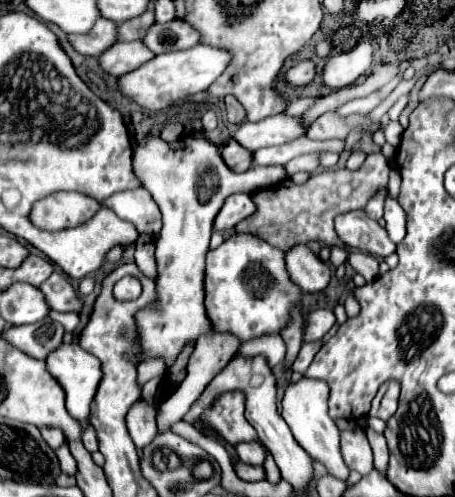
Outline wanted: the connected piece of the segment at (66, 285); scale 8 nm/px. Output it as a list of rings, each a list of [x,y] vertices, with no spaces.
[[[54,271],[40,287],[38,287],[52,311],[80,311],[82,303],[68,277],[60,271]]]

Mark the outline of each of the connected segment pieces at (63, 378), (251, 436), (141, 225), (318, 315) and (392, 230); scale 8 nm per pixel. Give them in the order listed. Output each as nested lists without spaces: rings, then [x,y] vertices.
[[[74,341],[70,345],[62,343],[58,349],[54,349],[52,353],[48,353],[48,357],[44,359],[44,363],[46,363],[48,373],[64,389],[64,395],[66,395],[66,411],[74,419],[86,421],[88,419],[88,409],[90,409],[92,397],[96,395],[96,385],[100,381],[100,363],[96,361],[96,357],[92,357],[90,353],[86,353],[84,349],[80,349],[80,345]]]
[[[228,391],[214,401],[214,405],[202,415],[204,429],[220,435],[226,443],[236,445],[242,441],[258,441],[256,431],[244,417],[246,395],[242,391]]]
[[[146,189],[116,193],[104,205],[110,207],[114,213],[118,213],[118,217],[130,221],[138,229],[138,233],[146,233],[154,239],[158,237],[162,219],[158,205],[154,203],[152,195]]]
[[[318,309],[318,311],[310,311],[304,321],[306,323],[302,329],[302,341],[310,343],[310,341],[322,339],[330,331],[330,327],[334,325],[336,317],[334,317],[332,309]]]
[[[388,197],[388,201],[386,201],[384,221],[386,221],[388,237],[398,245],[398,241],[404,239],[404,235],[406,235],[406,213],[400,207],[400,203],[394,201],[392,197]]]

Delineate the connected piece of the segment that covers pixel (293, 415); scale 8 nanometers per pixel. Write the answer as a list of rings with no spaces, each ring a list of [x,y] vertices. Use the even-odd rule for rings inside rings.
[[[302,377],[298,383],[292,383],[286,389],[286,395],[282,399],[282,419],[290,427],[294,439],[300,443],[300,447],[312,459],[316,459],[318,463],[322,463],[328,475],[332,475],[332,477],[336,477],[340,481],[346,481],[350,469],[344,463],[342,453],[340,453],[340,437],[338,437],[338,431],[334,429],[334,421],[328,417],[328,413],[324,413],[324,411],[312,413],[312,391],[328,391],[328,385],[324,385],[324,381],[306,379],[306,377]],[[330,425],[332,425],[332,433],[330,433]]]

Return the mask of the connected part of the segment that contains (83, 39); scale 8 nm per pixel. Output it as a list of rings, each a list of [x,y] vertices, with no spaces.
[[[98,19],[94,27],[84,35],[68,35],[70,45],[86,57],[98,57],[108,45],[116,43],[116,23],[108,19]]]

